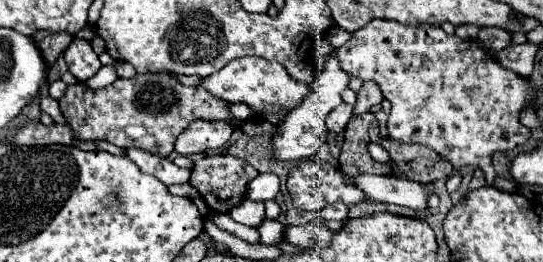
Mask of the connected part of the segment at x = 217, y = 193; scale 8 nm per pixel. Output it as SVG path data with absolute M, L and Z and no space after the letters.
M205 156L195 162L191 172L191 184L199 190L201 198L209 204L213 212L229 212L233 206L241 204L247 196L247 184L257 176L257 170L249 166L245 160L235 156Z

